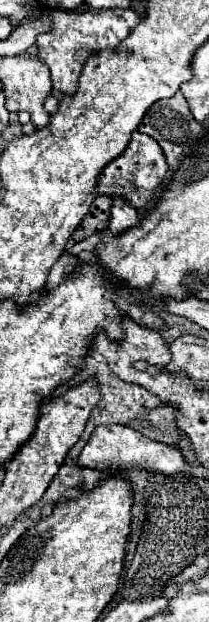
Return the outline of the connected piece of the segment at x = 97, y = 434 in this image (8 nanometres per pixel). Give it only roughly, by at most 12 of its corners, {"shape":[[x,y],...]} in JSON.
{"shape":[[103,424],[79,454],[81,468],[139,464],[171,476],[187,462],[169,444]]}

